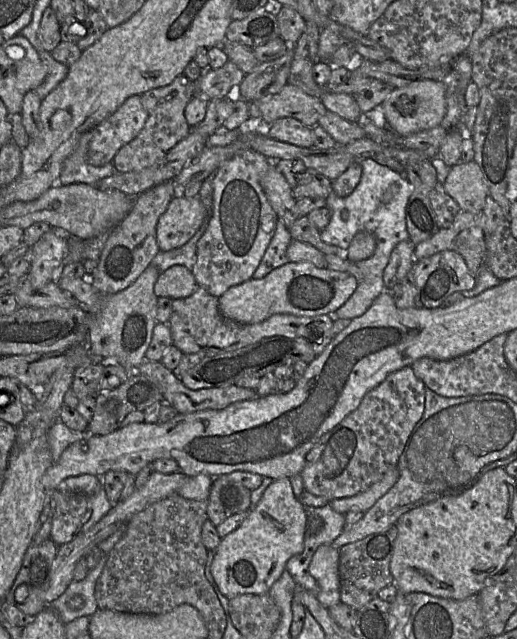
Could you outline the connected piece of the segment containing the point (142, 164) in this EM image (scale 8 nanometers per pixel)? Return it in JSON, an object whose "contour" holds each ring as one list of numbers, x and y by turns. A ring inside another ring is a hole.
{"contour":[[184,74,177,76,167,86,154,88,141,94,141,102,147,112,146,122,138,135,121,147,113,159,118,172,138,171,161,161,167,152,187,137,192,128,185,118,185,109,196,95,196,82]]}

